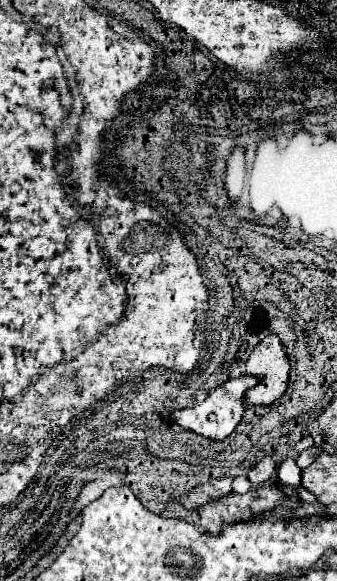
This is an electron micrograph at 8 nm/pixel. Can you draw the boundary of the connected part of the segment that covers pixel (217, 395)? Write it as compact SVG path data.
M231 377L223 385L215 387L209 395L203 395L191 407L175 409L173 417L185 429L191 429L191 431L201 433L201 435L211 437L211 439L225 439L237 427L237 423L241 421L241 415L245 411L245 391L249 387L251 387L249 381L233 381L233 377Z

